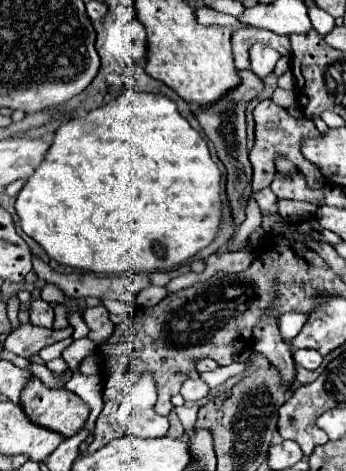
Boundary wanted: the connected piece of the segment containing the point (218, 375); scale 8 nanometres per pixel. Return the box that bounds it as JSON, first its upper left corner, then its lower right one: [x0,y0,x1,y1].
[200,359,251,388]

